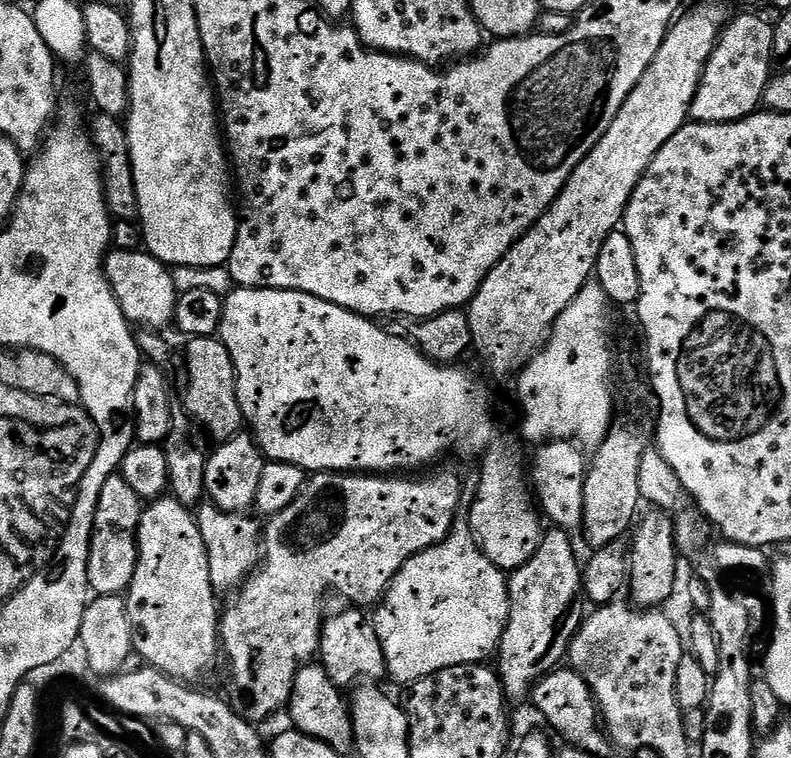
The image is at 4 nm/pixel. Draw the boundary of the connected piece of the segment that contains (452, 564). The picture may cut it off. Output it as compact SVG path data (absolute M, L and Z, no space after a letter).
M460 522L444 540L422 550L410 558L402 570L398 570L375 612L387 675L392 675L401 686L407 686L421 680L429 672L436 671L436 659L439 656L484 658L480 656L488 656L491 652L493 655L499 649L500 639L510 618L508 576L498 566L494 566L494 562L490 562L490 558L480 548L480 541L472 535L469 525Z

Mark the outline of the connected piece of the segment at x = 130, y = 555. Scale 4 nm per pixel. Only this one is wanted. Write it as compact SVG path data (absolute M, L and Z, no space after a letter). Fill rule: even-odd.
M117 474L106 478L106 486L102 486L102 494L98 498L98 510L94 514L94 530L92 549L88 555L88 587L97 597L123 593L132 584L134 570L138 562L138 546L136 531L140 529L140 513L142 501L140 496L130 488L130 482Z

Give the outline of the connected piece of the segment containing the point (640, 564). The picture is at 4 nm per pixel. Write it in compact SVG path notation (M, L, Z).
M648 510L643 513L636 538L630 543L630 592L633 605L644 610L656 610L672 596L676 588L676 525L673 517L664 510Z

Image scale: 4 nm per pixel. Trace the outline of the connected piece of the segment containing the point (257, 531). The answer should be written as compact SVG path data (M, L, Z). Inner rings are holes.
M215 502L201 503L195 509L196 525L202 534L202 542L206 546L206 558L210 562L210 582L217 593L231 593L239 589L244 581L256 571L262 559L262 524L259 519L251 520L251 515L242 512L227 512Z

